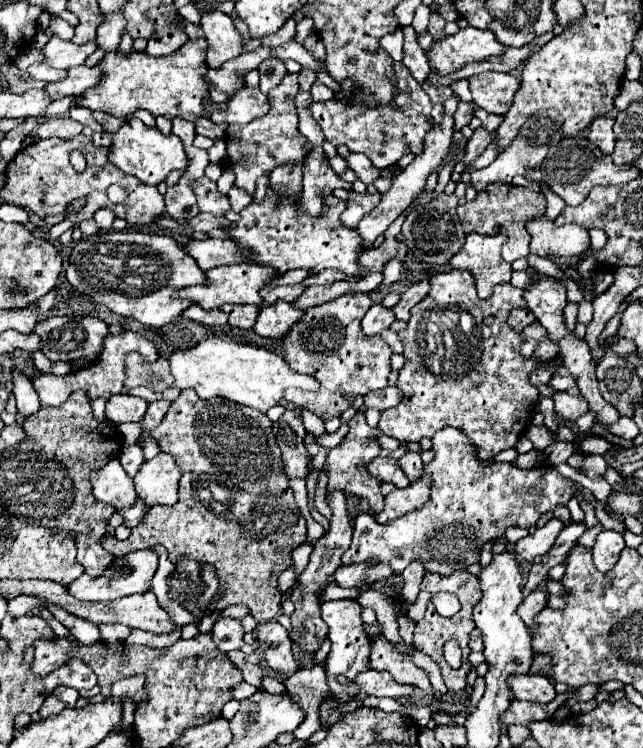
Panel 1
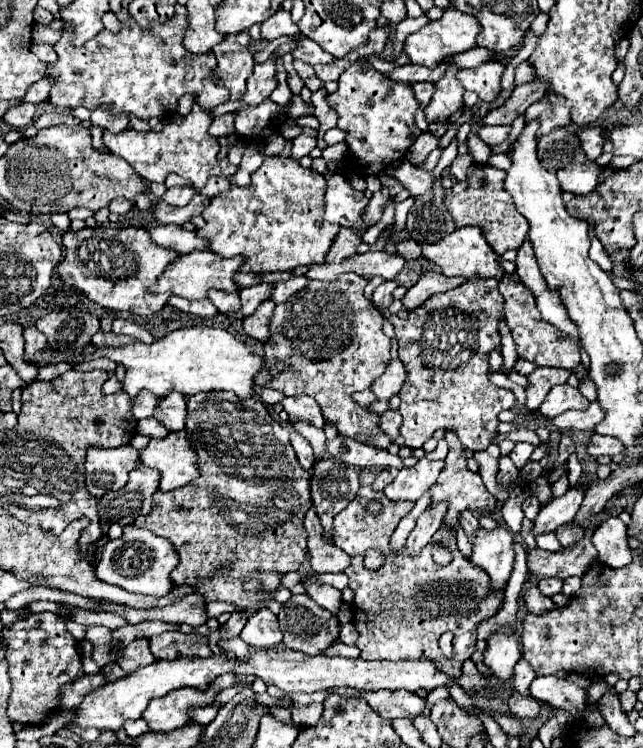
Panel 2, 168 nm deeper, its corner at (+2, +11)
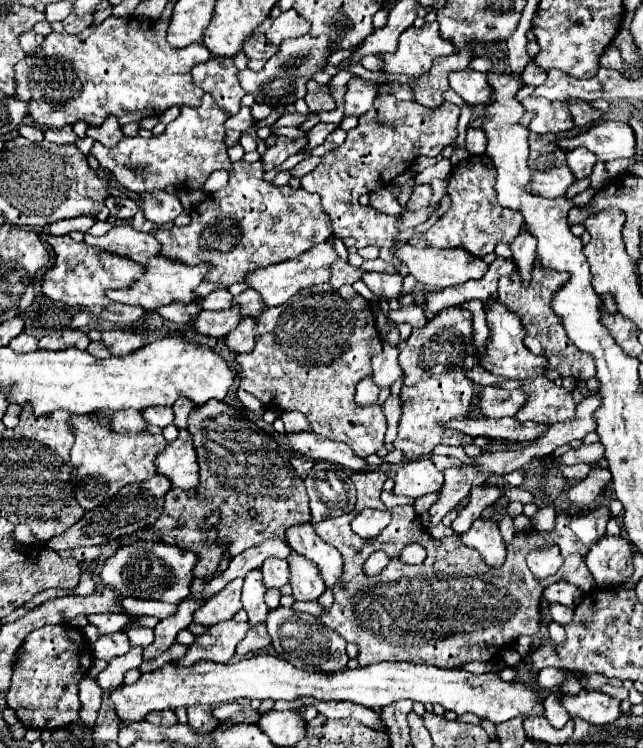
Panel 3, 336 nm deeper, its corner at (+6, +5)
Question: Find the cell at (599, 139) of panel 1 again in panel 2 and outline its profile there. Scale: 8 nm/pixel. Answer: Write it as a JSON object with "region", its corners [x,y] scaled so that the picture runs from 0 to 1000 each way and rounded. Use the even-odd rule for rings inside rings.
{"region":[[[913,168],[910,174],[904,174],[900,179],[904,187],[904,198],[910,198],[910,206],[916,209],[916,214],[925,214],[935,209],[938,203],[938,171],[935,168]]]}

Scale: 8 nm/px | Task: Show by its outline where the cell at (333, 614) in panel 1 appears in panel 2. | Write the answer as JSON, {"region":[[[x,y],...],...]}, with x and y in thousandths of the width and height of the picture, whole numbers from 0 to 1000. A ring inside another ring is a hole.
{"region":[[[471,778],[474,781],[474,789],[477,794],[505,816],[512,816],[521,826],[527,824],[527,816],[530,816],[530,807],[533,807],[533,799],[530,799],[530,791],[521,789],[518,783],[505,783],[505,781],[490,781],[490,778]]]}

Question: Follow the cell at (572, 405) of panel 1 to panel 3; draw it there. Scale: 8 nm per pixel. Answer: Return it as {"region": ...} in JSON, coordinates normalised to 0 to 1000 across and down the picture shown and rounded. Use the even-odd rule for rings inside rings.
{"region":[[[779,404],[754,406],[754,420],[757,420],[760,452],[757,452],[754,473],[751,476],[742,473],[742,484],[770,503],[810,508],[810,511],[816,508],[816,513],[810,513],[813,527],[816,527],[816,540],[801,553],[804,564],[826,561],[835,567],[863,567],[863,564],[876,564],[879,559],[891,559],[894,537],[888,532],[888,524],[882,524],[879,519],[869,519],[857,508],[851,508],[848,500],[851,500],[852,483],[844,476],[823,471],[823,465],[813,460],[816,439],[813,439],[807,422],[798,420],[795,414],[785,414],[785,409]]]}

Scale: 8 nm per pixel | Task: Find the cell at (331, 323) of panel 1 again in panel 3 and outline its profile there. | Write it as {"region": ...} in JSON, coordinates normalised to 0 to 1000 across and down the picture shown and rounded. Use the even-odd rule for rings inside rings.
{"region":[[[505,382],[471,385],[443,404],[443,409],[412,412],[397,425],[397,441],[397,465],[387,473],[372,473],[365,479],[372,519],[393,527],[418,548],[462,548],[474,553],[487,578],[540,594],[549,607],[561,612],[586,607],[596,599],[602,570],[593,543],[558,543],[552,537],[552,516],[577,500],[577,476],[593,468],[596,455],[583,439],[583,422],[574,404],[555,393],[549,382],[533,382],[524,390],[505,390]]]}

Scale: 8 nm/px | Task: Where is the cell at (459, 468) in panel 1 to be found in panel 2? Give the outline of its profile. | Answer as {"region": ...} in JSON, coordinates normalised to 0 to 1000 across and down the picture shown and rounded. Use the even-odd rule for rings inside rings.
{"region":[[[695,575],[695,578],[692,578],[692,588],[698,591],[698,607],[695,607],[695,612],[692,612],[692,623],[689,623],[689,628],[686,628],[686,634],[683,634],[683,639],[680,639],[680,644],[667,652],[667,660],[670,660],[670,674],[667,674],[667,676],[683,674],[683,671],[695,671],[695,687],[692,687],[686,703],[701,706],[701,711],[708,714],[708,706],[711,706],[711,701],[714,701],[714,690],[717,690],[720,682],[733,682],[733,684],[742,682],[742,687],[764,687],[764,684],[770,684],[770,682],[776,679],[776,671],[773,671],[773,666],[754,652],[754,647],[751,647],[751,642],[748,642],[748,634],[733,631],[733,628],[726,626],[726,615],[723,615],[723,610],[720,610],[720,596],[717,596],[711,580],[705,580],[705,575]]]}

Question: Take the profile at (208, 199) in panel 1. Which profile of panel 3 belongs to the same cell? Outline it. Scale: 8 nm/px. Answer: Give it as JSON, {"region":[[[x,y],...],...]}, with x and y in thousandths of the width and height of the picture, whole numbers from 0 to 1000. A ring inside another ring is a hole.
{"region":[[[319,126],[313,142],[285,142],[275,160],[263,163],[257,176],[235,184],[191,182],[179,198],[145,193],[142,206],[154,214],[160,227],[170,227],[182,246],[204,257],[257,254],[263,246],[275,254],[313,254],[319,241],[334,227],[356,227],[359,214],[350,195],[350,160],[356,152]]]}

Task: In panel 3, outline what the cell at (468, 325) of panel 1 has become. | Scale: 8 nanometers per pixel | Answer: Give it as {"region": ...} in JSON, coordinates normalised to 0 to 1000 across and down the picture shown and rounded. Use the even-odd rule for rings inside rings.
{"region":[[[705,409],[670,425],[661,439],[642,441],[636,455],[621,460],[621,484],[630,497],[630,513],[624,519],[627,556],[611,596],[621,599],[633,615],[667,610],[683,594],[723,596],[736,591],[726,580],[711,580],[711,575],[683,570],[683,564],[698,564],[705,559],[726,559],[736,548],[739,521],[736,511],[723,503],[723,497],[742,487],[733,425],[733,417]]]}

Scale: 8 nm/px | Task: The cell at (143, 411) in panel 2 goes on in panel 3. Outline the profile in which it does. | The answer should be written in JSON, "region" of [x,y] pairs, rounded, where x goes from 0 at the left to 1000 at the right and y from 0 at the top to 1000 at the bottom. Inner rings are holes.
{"region":[[[235,543],[235,545],[226,545],[222,548],[222,559],[238,567],[238,570],[263,570],[269,567],[272,561],[272,553],[269,553],[269,545],[247,545],[247,543]]]}

